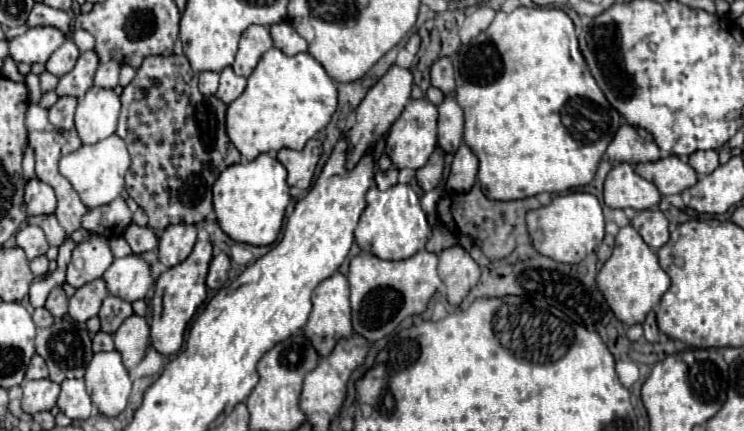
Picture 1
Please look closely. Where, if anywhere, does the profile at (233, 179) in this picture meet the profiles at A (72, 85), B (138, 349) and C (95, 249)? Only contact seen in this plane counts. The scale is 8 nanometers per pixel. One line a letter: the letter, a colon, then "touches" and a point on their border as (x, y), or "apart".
A: apart
B: apart
C: apart

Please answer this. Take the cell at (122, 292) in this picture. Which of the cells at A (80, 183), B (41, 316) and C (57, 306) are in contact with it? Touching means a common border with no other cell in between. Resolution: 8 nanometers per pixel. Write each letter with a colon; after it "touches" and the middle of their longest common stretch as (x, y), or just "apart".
A: apart
B: apart
C: apart

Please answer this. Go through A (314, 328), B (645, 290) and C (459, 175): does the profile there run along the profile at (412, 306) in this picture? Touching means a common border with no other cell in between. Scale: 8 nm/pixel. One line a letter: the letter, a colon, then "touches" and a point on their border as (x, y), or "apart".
A: touches (349, 304)
B: apart
C: apart

